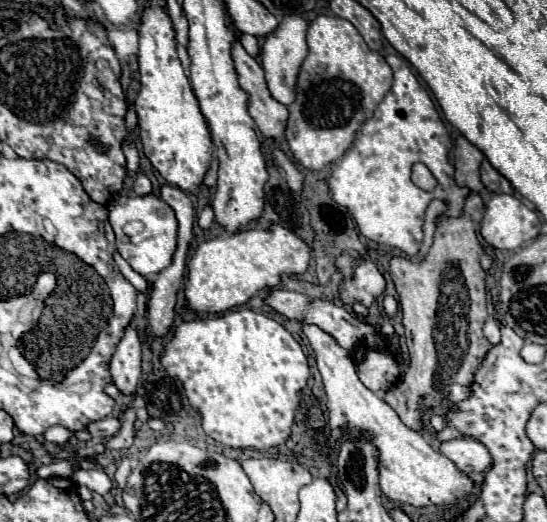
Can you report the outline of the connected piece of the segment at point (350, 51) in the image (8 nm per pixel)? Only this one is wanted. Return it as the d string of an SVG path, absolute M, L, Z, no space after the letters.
M316 16L308 28L308 56L300 66L298 82L296 82L296 100L288 106L288 124L286 124L286 146L290 148L294 162L308 170L322 170L326 164L338 160L352 144L356 130L374 114L376 106L382 102L386 92L390 90L392 78L390 78L390 66L386 60L372 52L364 38L360 36L354 26L338 16Z

